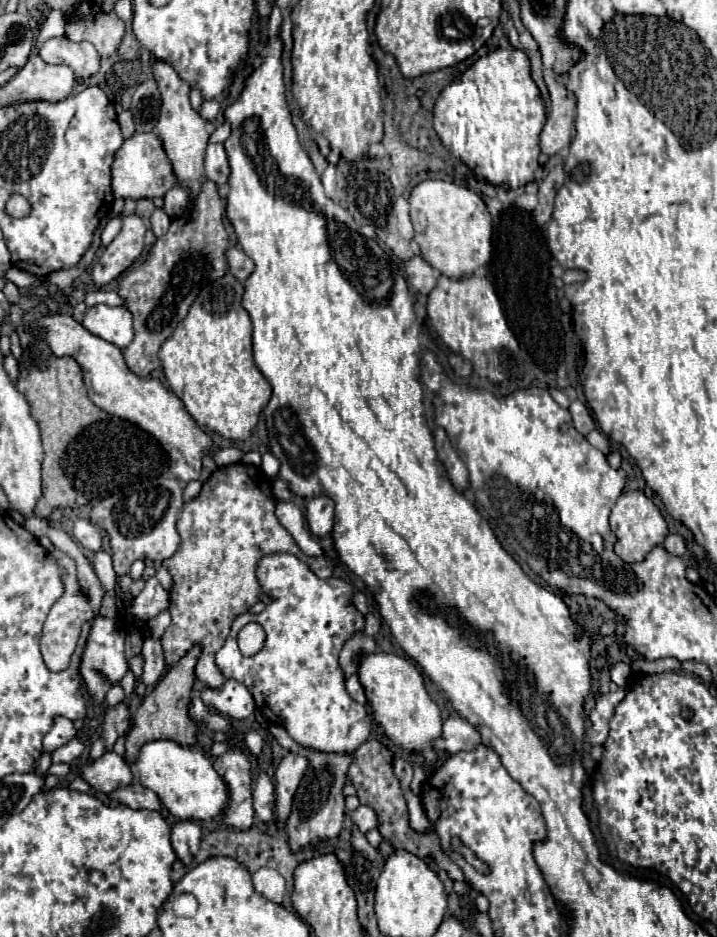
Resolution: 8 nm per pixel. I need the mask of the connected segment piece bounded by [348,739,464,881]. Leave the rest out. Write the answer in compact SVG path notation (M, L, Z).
M370 739L364 745L360 745L360 749L354 753L354 761L352 761L350 769L348 769L348 777L350 777L352 785L356 787L356 795L358 795L360 803L372 807L376 811L376 815L378 815L378 821L380 821L378 831L380 831L380 835L384 839L384 843L380 843L378 851L380 851L380 855L384 859L390 857L396 849L406 849L412 855L418 855L420 859L426 859L428 855L434 855L434 857L438 857L440 869L444 869L452 881L464 881L464 875L458 869L458 865L452 865L450 859L442 853L438 837L434 837L434 843L432 843L432 837L426 839L424 835L418 835L418 833L414 833L410 829L410 825L408 825L408 809L406 809L406 801L402 797L400 781L396 779L396 775L392 771L392 753L380 741Z

